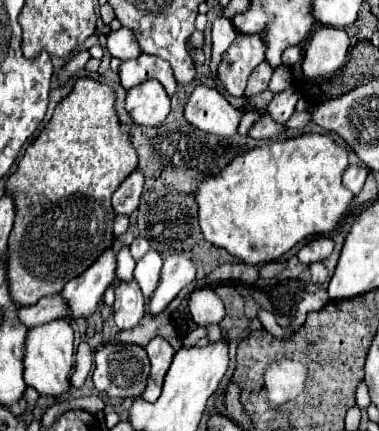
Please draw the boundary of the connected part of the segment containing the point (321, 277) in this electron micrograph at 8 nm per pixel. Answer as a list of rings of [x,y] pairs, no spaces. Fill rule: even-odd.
[[[313,263],[309,265],[309,271],[311,271],[311,281],[315,285],[323,285],[327,281],[327,269],[323,263]]]

